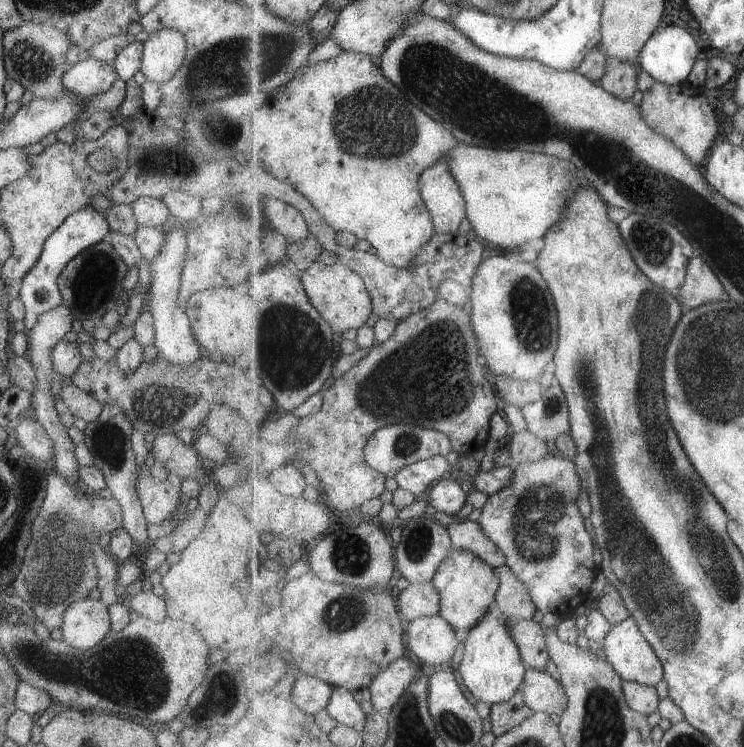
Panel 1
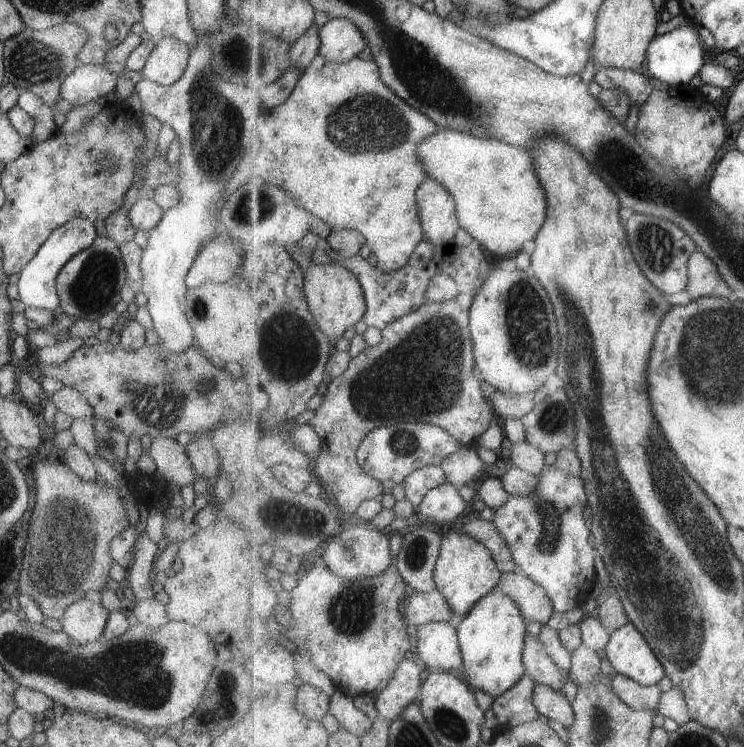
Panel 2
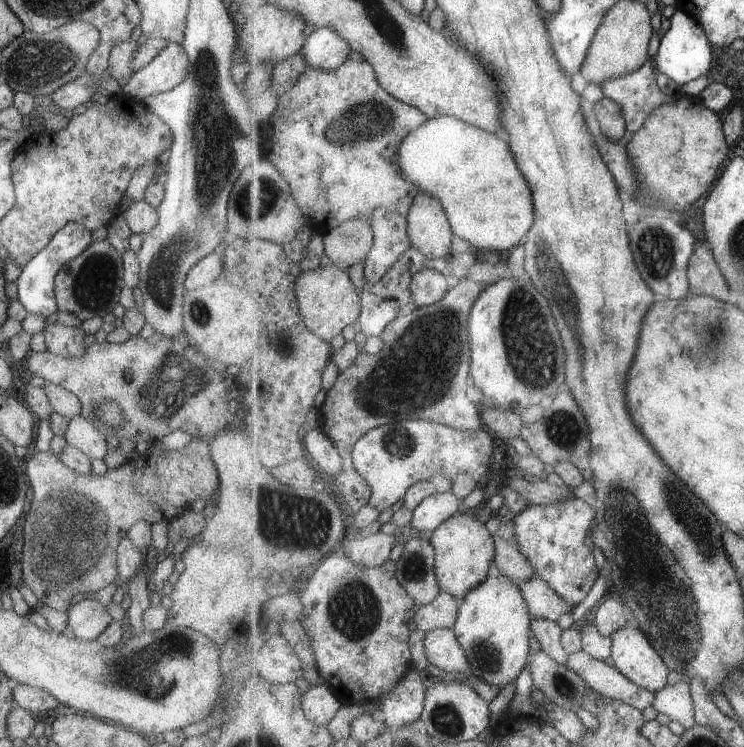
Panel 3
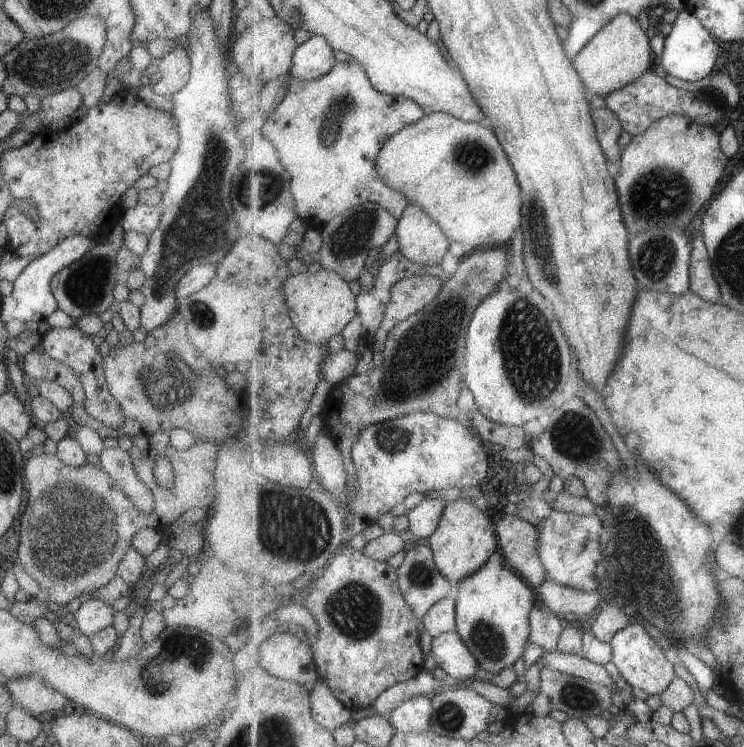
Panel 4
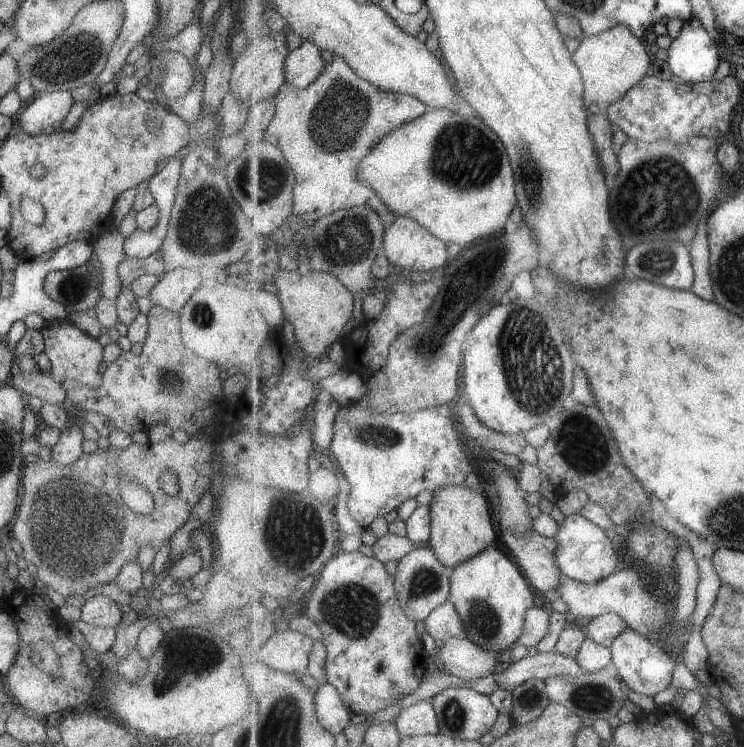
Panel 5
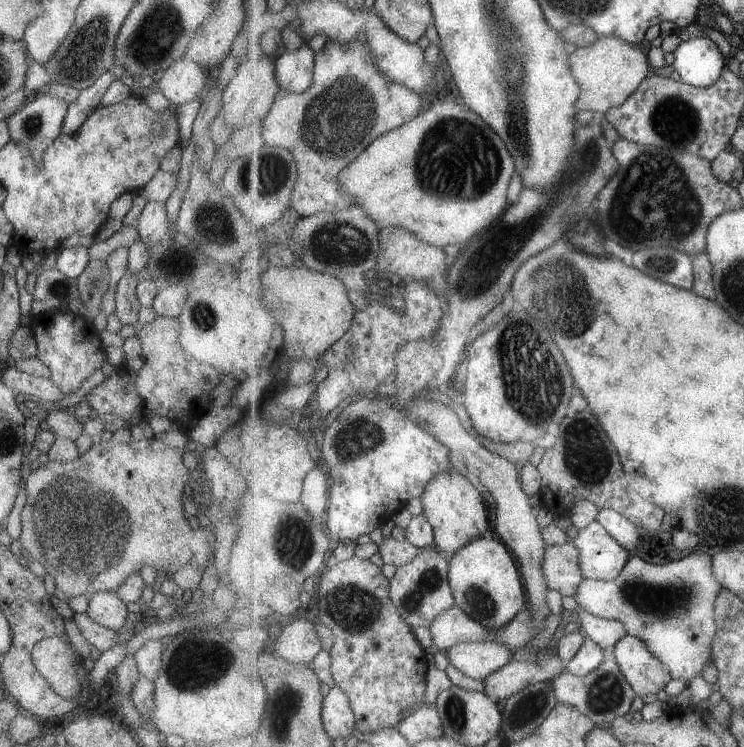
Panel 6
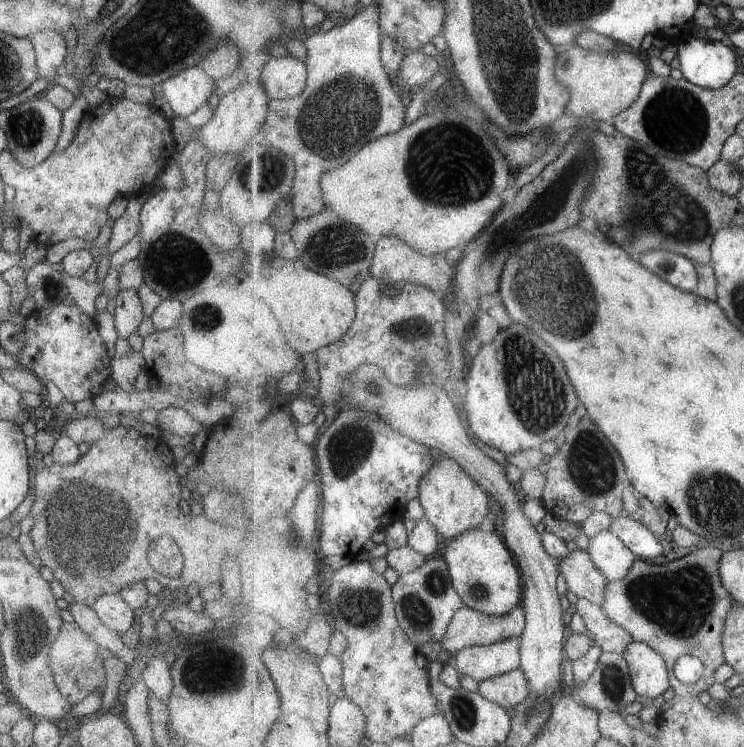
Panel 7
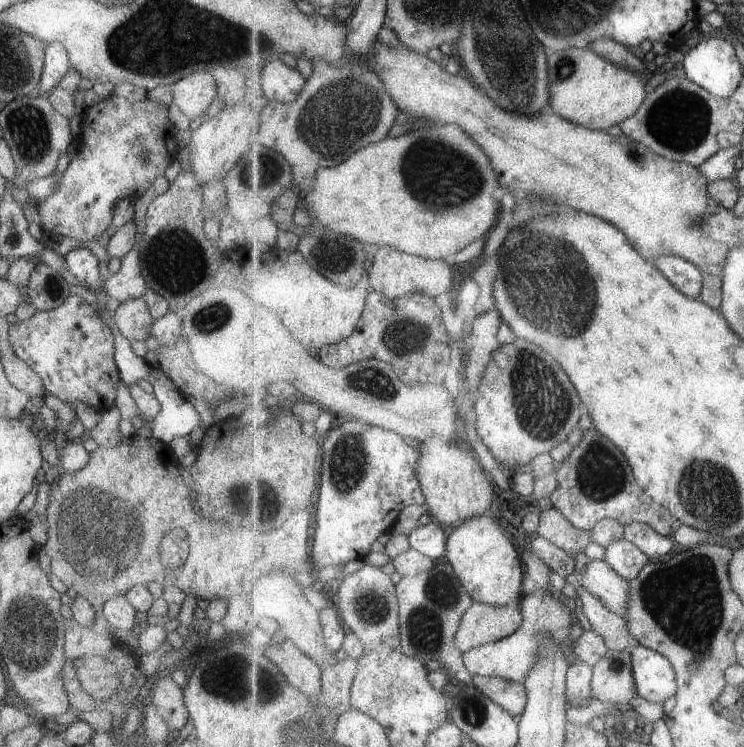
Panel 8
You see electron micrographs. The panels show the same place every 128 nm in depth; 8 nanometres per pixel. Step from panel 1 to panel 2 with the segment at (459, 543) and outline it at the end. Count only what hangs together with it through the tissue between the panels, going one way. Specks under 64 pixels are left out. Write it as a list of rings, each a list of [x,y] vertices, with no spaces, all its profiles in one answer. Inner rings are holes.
[[[476,518],[464,524],[460,530],[484,542],[485,546],[492,550],[493,556],[503,574],[515,573],[519,570],[509,543],[493,521]]]

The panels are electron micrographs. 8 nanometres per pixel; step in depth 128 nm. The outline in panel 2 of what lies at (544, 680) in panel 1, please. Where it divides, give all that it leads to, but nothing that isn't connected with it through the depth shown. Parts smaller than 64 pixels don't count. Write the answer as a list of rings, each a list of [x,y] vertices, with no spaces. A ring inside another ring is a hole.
[[[537,684],[533,688],[533,703],[537,705],[541,717],[559,722],[565,729],[570,729],[575,724],[573,704],[554,688]]]

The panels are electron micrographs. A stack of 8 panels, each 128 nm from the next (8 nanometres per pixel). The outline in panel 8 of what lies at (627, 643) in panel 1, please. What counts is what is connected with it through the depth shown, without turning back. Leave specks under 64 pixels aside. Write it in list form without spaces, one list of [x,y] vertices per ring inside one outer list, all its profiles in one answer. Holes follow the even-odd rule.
[[[641,644],[631,648],[630,653],[638,695],[653,703],[676,697],[676,670],[663,654]]]

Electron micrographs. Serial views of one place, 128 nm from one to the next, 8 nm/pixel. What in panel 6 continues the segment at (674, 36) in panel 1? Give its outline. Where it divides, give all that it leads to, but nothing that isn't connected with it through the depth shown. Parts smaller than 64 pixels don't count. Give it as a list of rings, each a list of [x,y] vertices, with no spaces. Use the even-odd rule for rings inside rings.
[[[705,35],[681,42],[674,54],[674,70],[683,82],[696,87],[715,85],[728,64],[728,56]]]

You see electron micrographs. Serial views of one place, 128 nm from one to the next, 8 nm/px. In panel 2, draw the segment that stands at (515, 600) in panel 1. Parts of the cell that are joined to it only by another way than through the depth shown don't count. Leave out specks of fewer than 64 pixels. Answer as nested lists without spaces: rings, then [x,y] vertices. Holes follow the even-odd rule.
[[[515,572],[503,575],[503,582],[497,586],[497,590],[516,600],[527,623],[539,621],[546,625],[556,608],[545,587],[525,574]]]

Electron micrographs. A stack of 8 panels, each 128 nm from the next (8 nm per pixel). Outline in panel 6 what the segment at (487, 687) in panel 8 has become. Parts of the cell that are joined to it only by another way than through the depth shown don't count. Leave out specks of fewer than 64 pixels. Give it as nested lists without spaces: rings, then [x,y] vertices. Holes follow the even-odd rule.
[[[559,655],[549,656],[545,660],[517,661],[491,673],[484,681],[484,692],[495,702],[507,700],[520,693],[527,685],[536,682],[550,681],[553,676],[565,672],[565,662]]]

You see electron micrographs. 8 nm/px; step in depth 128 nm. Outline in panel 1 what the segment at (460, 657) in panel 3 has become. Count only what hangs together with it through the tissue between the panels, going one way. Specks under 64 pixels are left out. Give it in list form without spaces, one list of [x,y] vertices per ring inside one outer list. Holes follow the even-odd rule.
[[[421,617],[410,622],[409,648],[411,656],[422,665],[448,665],[455,656],[462,633],[443,617]]]

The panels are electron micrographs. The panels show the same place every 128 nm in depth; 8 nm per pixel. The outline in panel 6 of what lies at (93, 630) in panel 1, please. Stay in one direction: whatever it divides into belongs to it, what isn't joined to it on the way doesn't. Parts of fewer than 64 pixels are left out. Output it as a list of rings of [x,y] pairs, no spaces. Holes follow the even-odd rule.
[[[97,591],[89,598],[85,613],[93,622],[117,631],[125,624],[127,618],[126,605],[115,592]]]

